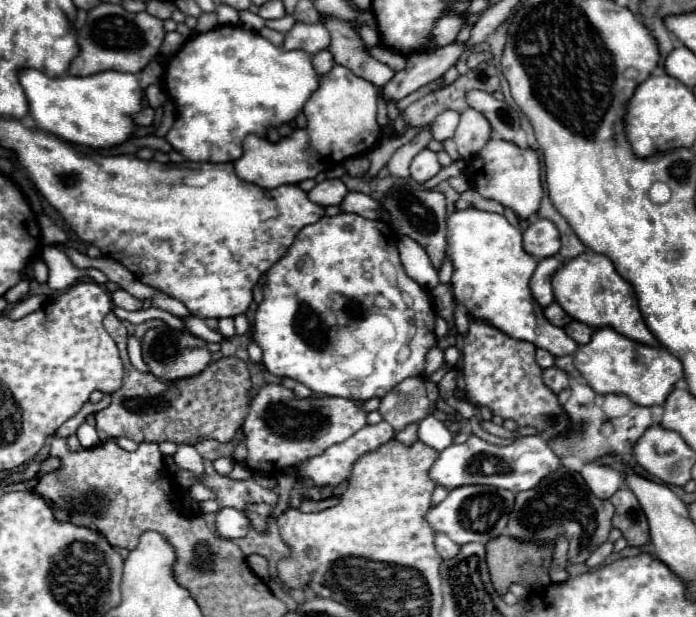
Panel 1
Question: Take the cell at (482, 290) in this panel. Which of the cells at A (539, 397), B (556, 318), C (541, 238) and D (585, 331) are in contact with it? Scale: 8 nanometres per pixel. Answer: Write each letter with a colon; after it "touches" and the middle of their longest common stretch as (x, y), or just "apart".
A: touches (503, 332)
B: touches (548, 321)
C: touches (524, 249)
D: touches (569, 336)

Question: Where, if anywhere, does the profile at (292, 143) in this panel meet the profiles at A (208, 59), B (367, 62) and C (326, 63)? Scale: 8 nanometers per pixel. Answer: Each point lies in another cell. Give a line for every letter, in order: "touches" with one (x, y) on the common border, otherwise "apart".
A: touches (243, 144)
B: touches (358, 75)
C: touches (328, 71)

